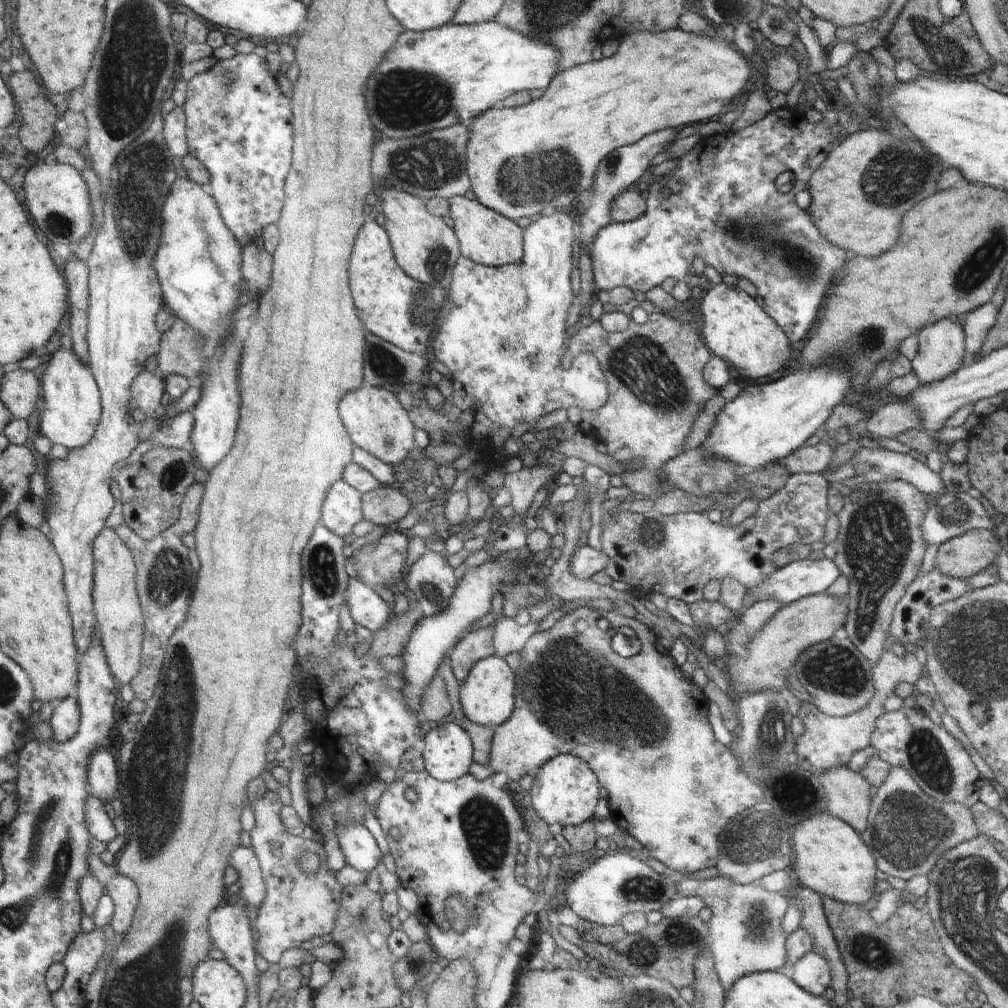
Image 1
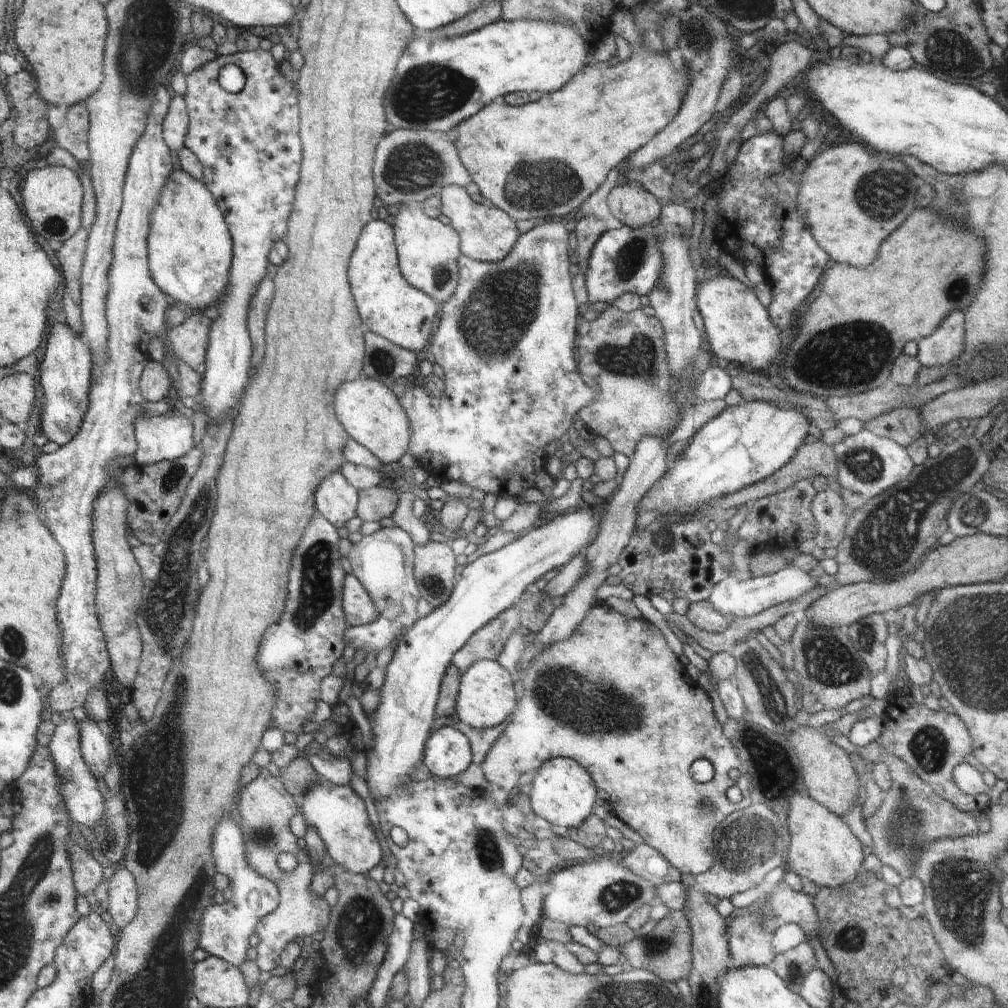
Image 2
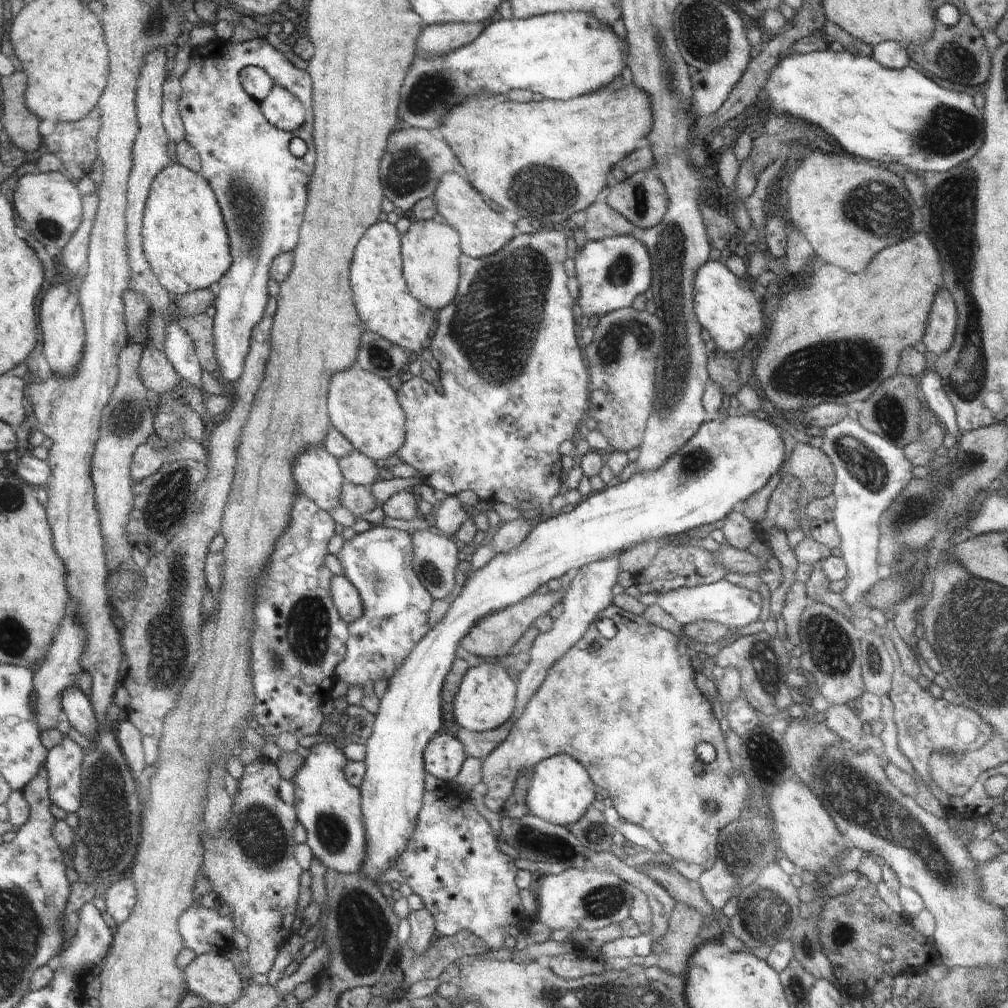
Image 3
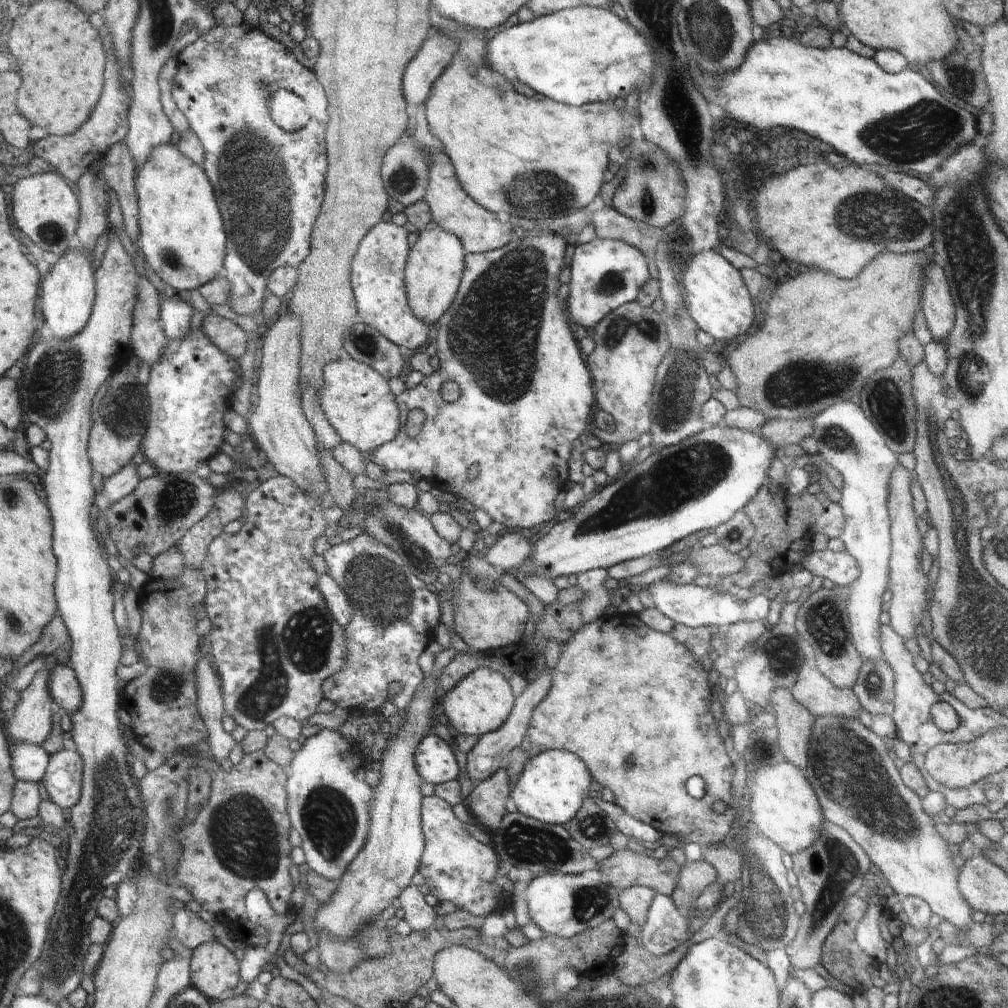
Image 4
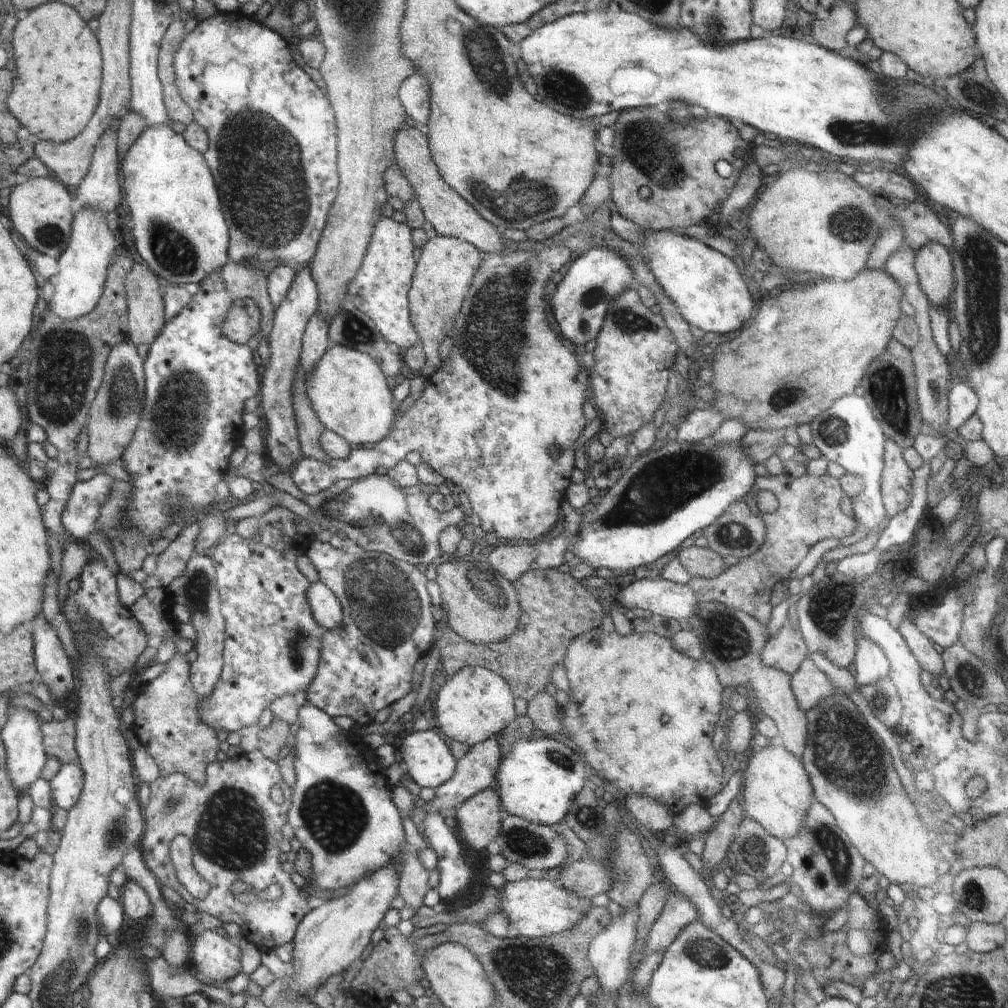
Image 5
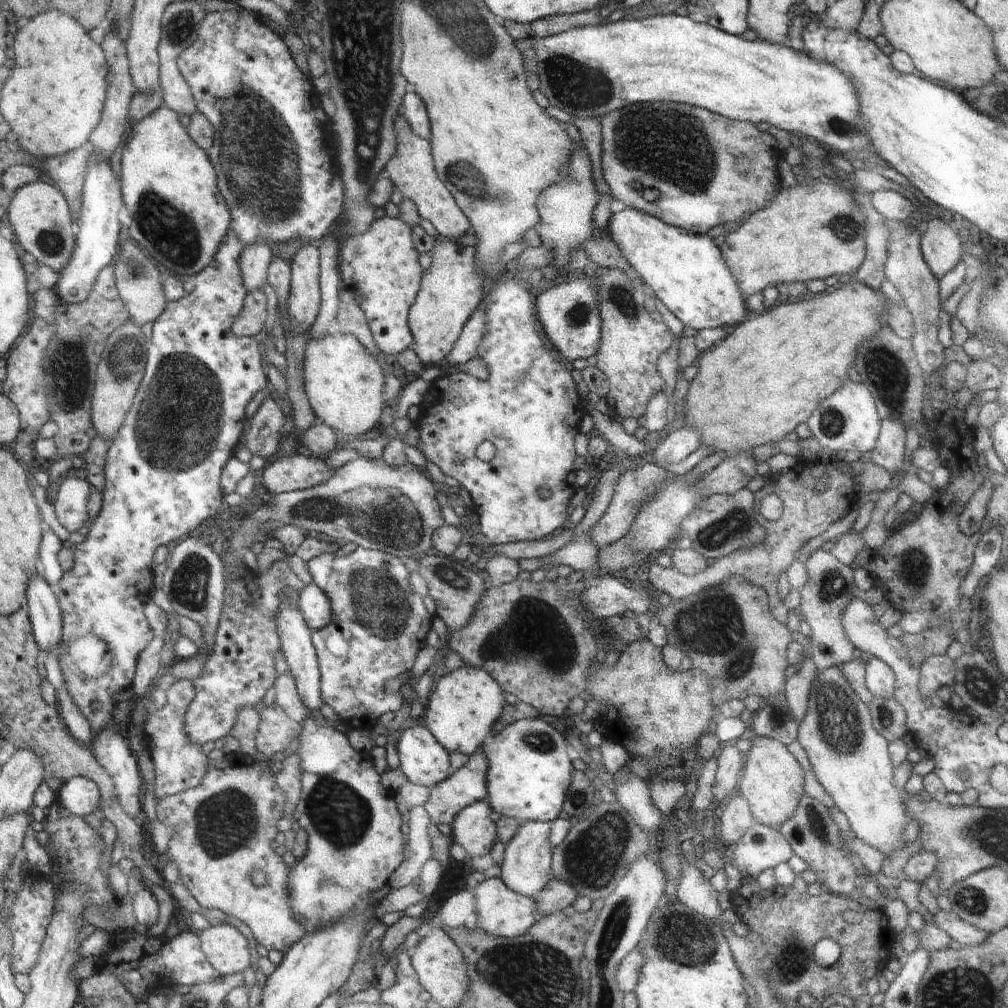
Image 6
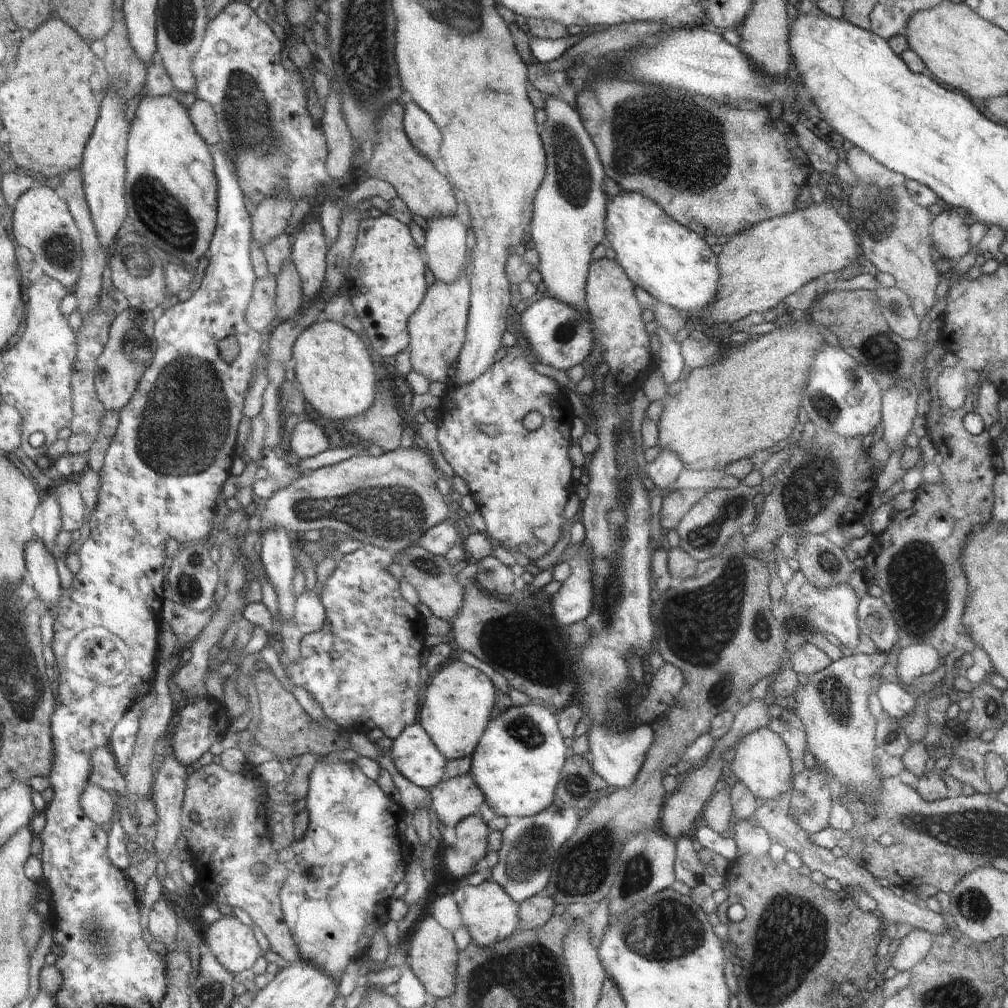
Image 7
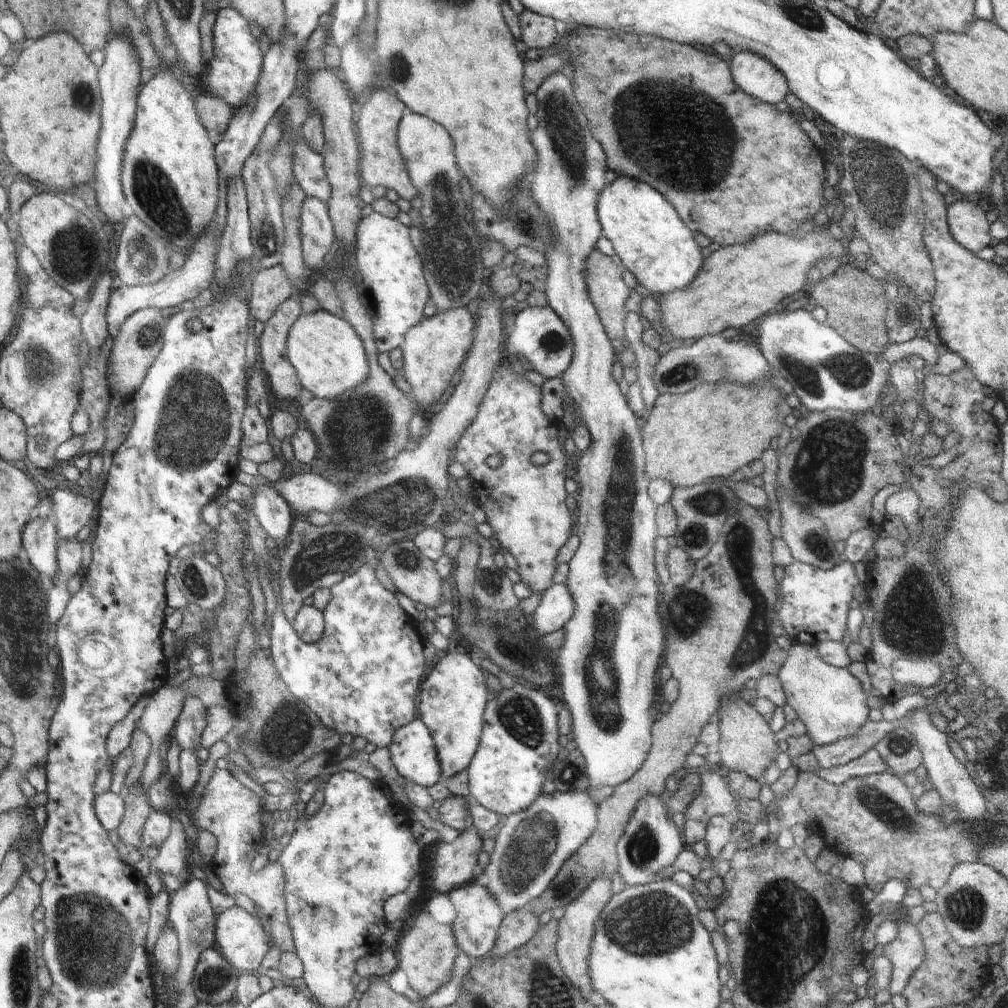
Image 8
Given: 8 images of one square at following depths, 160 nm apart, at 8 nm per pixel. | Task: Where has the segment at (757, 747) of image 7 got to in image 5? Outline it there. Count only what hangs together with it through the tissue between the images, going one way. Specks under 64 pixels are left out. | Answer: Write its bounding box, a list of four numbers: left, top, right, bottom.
[742,743,813,836]

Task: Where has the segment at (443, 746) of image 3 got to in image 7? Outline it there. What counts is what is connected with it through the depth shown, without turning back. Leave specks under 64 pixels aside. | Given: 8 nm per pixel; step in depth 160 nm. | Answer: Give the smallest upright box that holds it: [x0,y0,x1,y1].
[389,723,444,789]

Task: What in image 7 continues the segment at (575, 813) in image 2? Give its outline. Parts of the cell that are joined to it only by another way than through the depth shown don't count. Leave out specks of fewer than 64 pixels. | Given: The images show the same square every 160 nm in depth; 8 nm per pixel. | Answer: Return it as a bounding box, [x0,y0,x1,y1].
[470,703,566,817]

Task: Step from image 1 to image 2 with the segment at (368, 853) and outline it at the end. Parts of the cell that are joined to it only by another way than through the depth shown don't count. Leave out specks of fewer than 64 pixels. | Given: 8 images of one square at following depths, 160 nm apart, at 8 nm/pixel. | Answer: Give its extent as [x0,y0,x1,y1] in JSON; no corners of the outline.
[302,781,382,874]

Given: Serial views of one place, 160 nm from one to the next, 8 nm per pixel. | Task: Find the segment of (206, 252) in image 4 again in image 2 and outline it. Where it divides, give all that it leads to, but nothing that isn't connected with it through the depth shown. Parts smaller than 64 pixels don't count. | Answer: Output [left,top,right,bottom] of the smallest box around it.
[149,169,232,313]

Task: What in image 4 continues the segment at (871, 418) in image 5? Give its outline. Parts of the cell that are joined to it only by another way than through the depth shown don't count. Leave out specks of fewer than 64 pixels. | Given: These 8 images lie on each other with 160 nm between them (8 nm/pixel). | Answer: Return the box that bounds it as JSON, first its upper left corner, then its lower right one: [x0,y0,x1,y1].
[811,402,899,661]

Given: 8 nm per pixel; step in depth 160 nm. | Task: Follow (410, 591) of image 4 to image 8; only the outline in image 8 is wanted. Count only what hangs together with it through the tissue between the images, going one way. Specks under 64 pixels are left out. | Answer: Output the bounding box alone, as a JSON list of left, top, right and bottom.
[266,562,426,747]

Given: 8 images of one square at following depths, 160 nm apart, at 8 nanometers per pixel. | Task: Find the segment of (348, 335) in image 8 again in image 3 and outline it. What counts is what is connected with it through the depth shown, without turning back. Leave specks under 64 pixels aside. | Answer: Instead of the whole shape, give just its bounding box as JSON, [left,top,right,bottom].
[329,366,405,463]

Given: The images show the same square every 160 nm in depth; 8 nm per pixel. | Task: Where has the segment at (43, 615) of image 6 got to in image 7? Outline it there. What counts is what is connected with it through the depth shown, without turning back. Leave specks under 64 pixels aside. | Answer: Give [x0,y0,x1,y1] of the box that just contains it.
[27,538,64,610]

